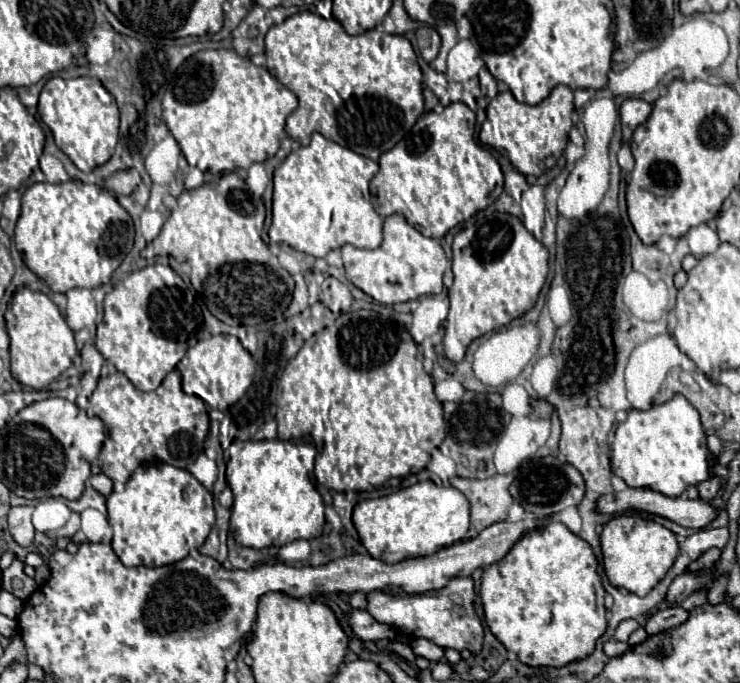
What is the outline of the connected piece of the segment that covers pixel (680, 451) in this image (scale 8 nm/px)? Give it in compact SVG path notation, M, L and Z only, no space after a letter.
M680 395L672 401L654 405L648 411L630 411L626 421L616 427L614 443L612 443L612 471L620 479L626 481L628 487L646 487L658 491L662 495L680 497L688 487L696 487L698 483L706 481L710 475L708 467L708 447L706 447L706 433L700 431L700 415L698 411Z

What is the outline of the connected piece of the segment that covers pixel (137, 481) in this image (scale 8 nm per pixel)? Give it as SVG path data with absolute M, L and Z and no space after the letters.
M166 463L156 467L138 467L138 471L134 471L126 485L120 491L112 491L112 495L108 497L108 521L114 529L112 549L126 567L160 567L184 559L190 549L198 549L206 541L208 533L214 527L214 519L216 515L212 507L212 493L190 471Z

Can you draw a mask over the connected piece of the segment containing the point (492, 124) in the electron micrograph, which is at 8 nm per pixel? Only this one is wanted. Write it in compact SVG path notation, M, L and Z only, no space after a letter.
M558 85L540 105L518 103L510 91L498 93L486 109L486 121L478 135L481 144L488 145L498 151L504 151L516 171L522 175L540 175L540 161L546 157L562 157L568 131L572 129L572 111L574 111L574 93L566 85Z

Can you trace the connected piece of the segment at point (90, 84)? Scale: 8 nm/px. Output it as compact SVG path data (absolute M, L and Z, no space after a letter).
M98 77L48 79L40 93L38 113L42 122L52 129L56 145L80 171L92 171L112 157L119 140L120 113L116 99L102 87Z

